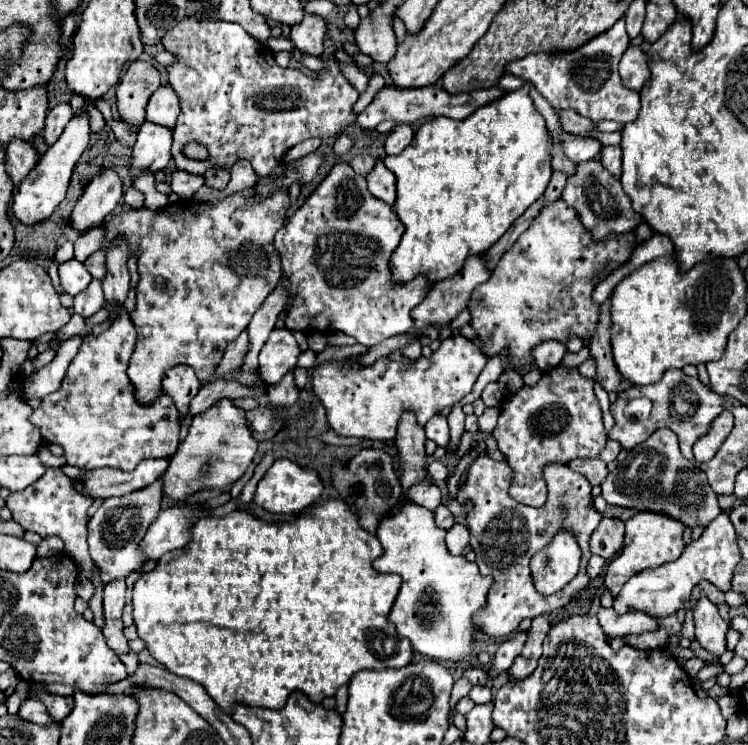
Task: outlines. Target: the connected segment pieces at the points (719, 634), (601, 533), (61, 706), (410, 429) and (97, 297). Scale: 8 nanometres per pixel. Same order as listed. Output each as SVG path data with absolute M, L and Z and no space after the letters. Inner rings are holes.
M699 596L693 608L693 624L695 624L695 638L699 640L699 644L707 652L719 658L725 652L725 634L729 626L719 616L717 606L709 598Z
M603 518L597 530L591 534L589 540L591 554L597 554L605 560L615 558L623 548L623 534L625 534L625 522L617 518Z
M39 692L39 694L35 694L33 696L35 700L41 700L47 708L49 708L49 712L51 712L51 716L55 718L55 720L63 720L63 718L67 718L69 716L69 712L73 710L73 696L51 696L51 694L45 694L45 692Z
M405 412L401 414L399 420L399 428L397 428L397 450L399 450L399 458L401 458L401 468L403 468L403 476L401 476L401 486L403 492L417 484L417 482L431 482L425 474L425 432L423 426L417 422L417 418L413 418L413 414Z
M93 280L87 290L83 290L81 294L75 296L73 310L83 318L91 318L95 312L99 312L103 308L103 304L105 304L105 296L101 290L101 282Z

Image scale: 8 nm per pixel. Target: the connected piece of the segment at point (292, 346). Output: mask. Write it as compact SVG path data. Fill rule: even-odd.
M285 328L273 330L259 354L259 374L265 384L277 384L297 362L301 350Z

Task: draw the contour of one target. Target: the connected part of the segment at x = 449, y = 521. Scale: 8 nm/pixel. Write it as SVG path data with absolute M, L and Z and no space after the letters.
M439 506L439 508L435 510L435 524L437 524L439 528L443 528L443 530L449 530L449 528L455 524L451 512L447 510L447 506Z

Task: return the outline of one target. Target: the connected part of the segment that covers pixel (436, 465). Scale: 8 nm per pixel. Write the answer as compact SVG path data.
M435 460L433 464L429 464L429 474L435 482L439 480L447 480L447 466L441 460Z

